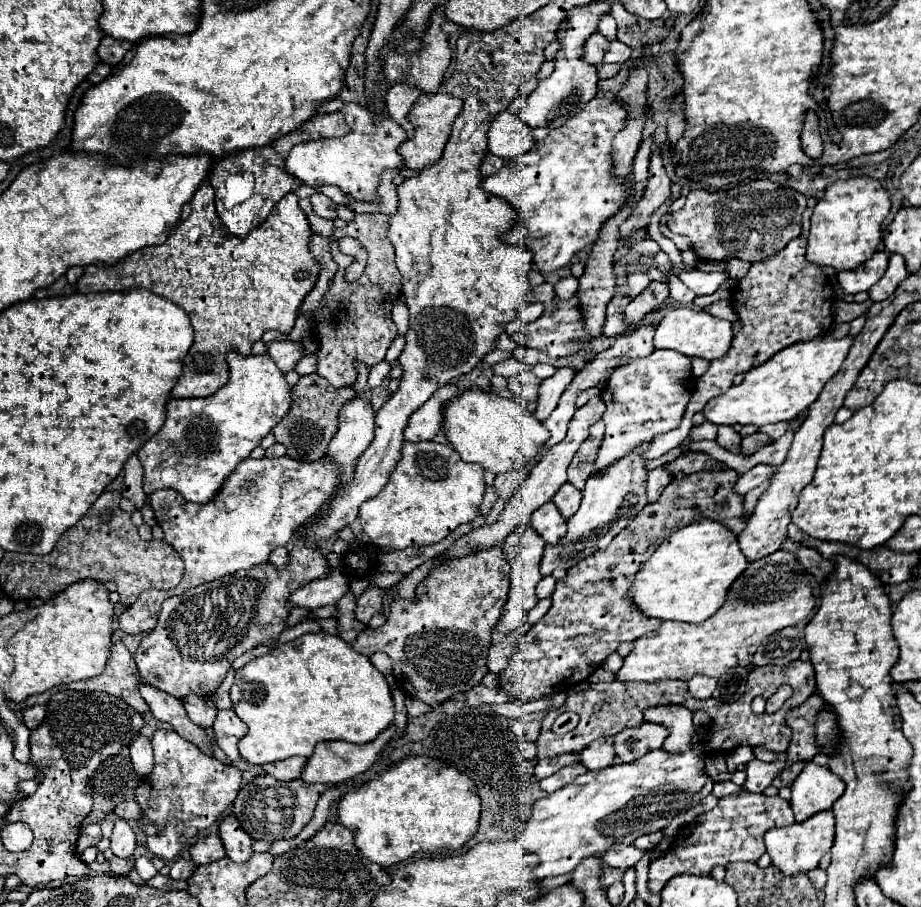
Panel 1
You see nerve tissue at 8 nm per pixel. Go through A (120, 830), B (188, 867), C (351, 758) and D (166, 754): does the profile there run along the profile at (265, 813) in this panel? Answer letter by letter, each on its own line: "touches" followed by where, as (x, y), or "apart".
A: apart
B: apart
C: touches (313, 782)
D: touches (235, 797)

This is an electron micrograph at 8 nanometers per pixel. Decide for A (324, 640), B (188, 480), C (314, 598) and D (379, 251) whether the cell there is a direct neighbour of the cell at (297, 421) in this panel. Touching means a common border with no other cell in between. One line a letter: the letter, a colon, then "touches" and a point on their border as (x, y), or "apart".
A: apart
B: touches (286, 412)
C: apart
D: touches (331, 383)

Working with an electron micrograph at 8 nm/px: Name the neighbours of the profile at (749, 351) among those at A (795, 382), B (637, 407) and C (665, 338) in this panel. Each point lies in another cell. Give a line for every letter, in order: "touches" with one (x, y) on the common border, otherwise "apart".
A: touches (783, 350)
B: touches (680, 422)
C: touches (728, 348)

